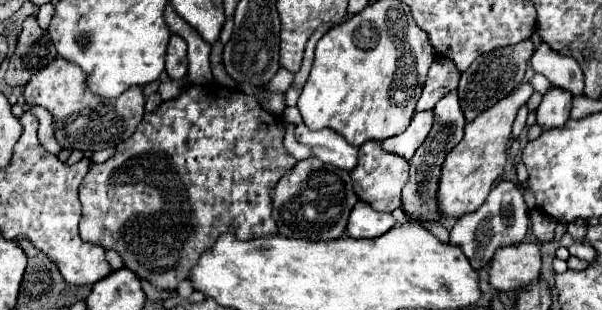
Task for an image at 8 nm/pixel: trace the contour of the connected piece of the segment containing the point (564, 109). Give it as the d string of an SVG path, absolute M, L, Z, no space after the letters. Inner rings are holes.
M550 87L548 93L544 93L540 107L536 109L536 121L548 129L548 127L560 127L568 121L570 113L570 101L572 93L566 89Z

